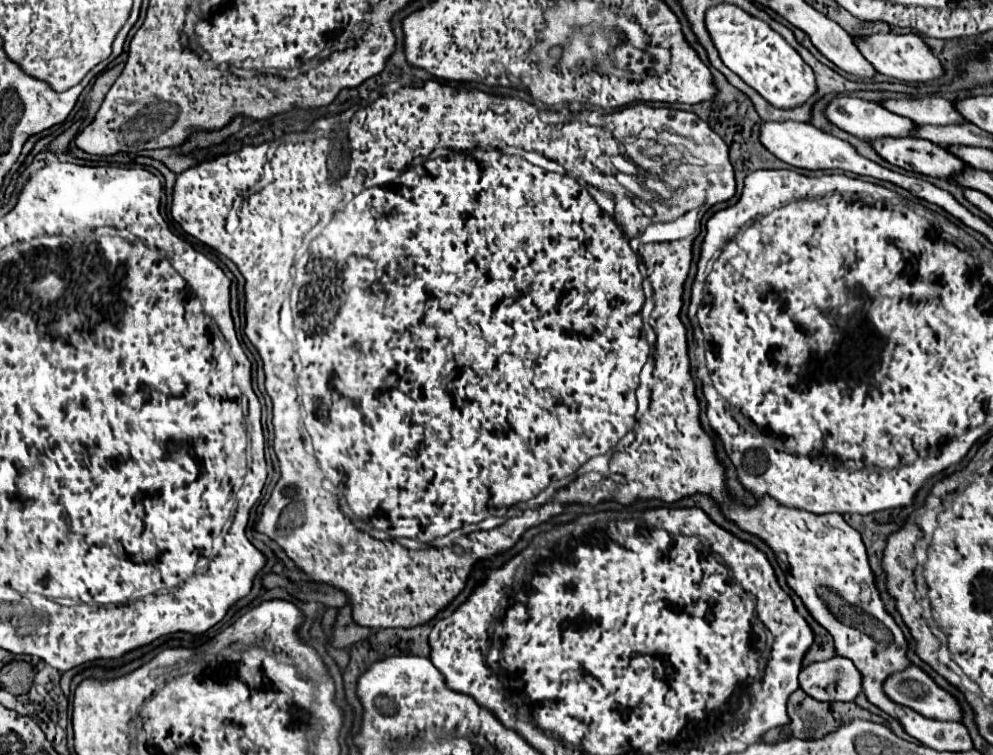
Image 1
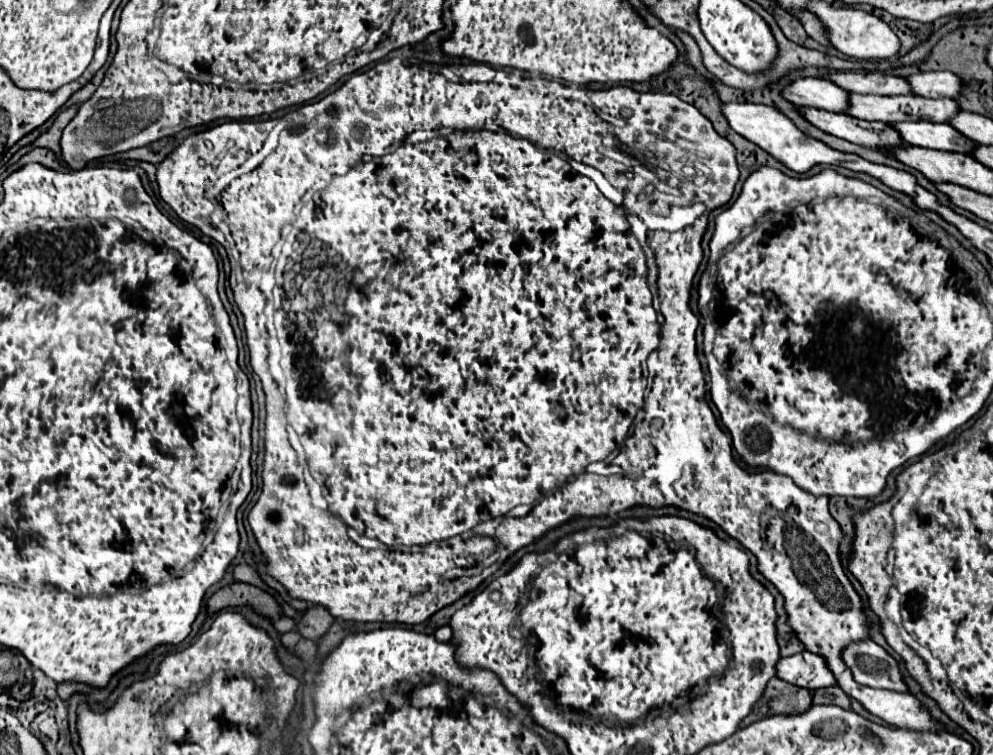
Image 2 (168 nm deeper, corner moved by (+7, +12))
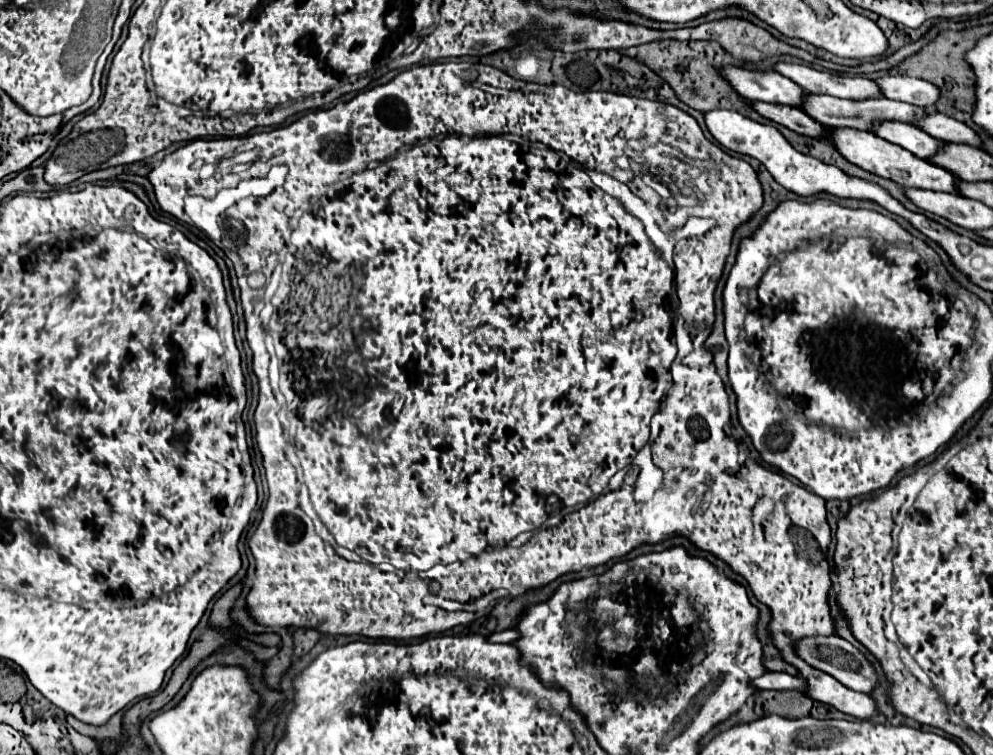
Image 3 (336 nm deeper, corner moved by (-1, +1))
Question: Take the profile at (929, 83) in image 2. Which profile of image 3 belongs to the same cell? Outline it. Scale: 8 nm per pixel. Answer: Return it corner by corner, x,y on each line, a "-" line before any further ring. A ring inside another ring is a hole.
885,76
885,78
879,78
877,84
883,90
885,98
909,102
925,108
931,108
941,94
941,90
935,84
927,80
911,78
911,76

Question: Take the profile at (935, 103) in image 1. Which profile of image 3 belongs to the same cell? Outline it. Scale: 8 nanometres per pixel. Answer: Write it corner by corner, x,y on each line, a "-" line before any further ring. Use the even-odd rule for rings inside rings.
779,62
775,70
791,78
811,94
829,94
849,100
867,100
867,98
883,96
877,82
863,76
847,78
847,76
839,76
837,72
823,72
805,64
785,64
785,62

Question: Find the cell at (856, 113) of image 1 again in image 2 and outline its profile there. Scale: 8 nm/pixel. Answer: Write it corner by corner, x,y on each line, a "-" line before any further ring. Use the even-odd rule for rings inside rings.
813,77
795,79
781,91
781,97
791,101
793,105
815,107
833,113
845,111
847,95
849,93
843,91
841,87
835,87
835,83
825,79
813,79

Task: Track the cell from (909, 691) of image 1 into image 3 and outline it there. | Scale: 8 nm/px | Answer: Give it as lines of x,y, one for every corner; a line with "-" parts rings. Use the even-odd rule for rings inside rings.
811,636
811,638
803,638
795,644
797,654
811,666
831,674
833,678
837,678
843,686
857,690
857,692
873,692
879,686
879,676
877,670
873,668
873,664
865,658
865,654
855,648
851,642
843,640
841,636

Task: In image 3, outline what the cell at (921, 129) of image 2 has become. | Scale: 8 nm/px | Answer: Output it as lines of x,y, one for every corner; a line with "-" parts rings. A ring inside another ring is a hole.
883,122
873,128
873,134
881,136
883,140
897,144
911,154
927,160
933,154
939,154
939,148
943,148
943,140
931,138
927,132
919,130
913,124
903,124
903,122

